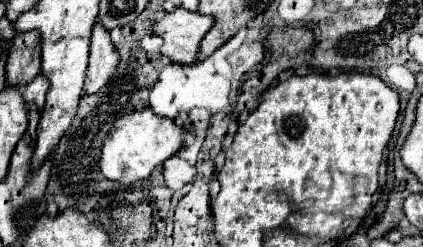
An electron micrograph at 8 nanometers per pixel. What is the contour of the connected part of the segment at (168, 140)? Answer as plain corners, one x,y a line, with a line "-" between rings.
143,109
135,113
123,115
119,121
115,121
113,131
109,133
107,141
101,149
101,161
99,169
109,181
131,185
135,181
143,181
151,175
151,171
173,157
179,147
183,145
183,129
175,125
173,119
159,117
153,113
153,109

